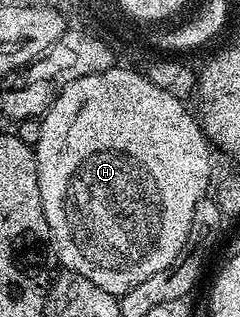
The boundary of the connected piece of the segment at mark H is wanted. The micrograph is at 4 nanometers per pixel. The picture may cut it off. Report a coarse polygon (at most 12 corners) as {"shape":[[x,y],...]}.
{"shape":[[149,75],[41,117],[53,255],[119,298],[183,255],[212,184]]}

